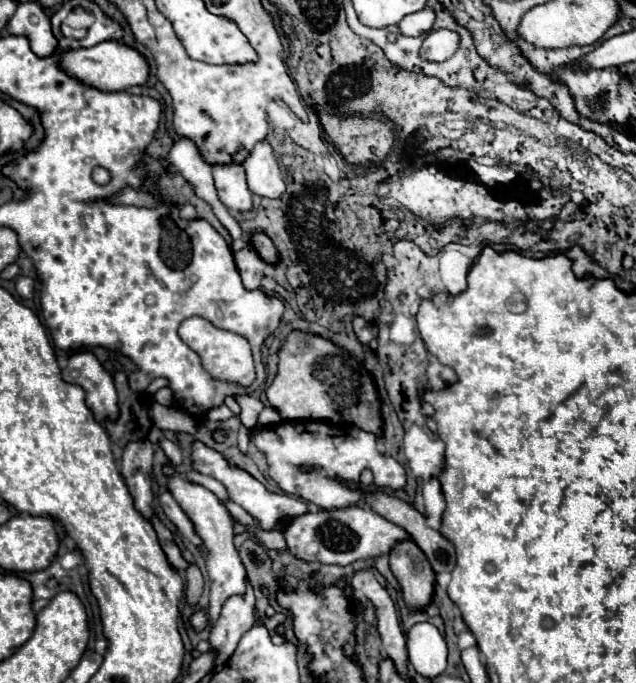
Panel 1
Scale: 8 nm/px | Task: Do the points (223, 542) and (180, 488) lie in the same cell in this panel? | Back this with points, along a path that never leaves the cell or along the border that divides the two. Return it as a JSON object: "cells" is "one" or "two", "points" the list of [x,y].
{"cells":"one","points":[[220,542]]}

